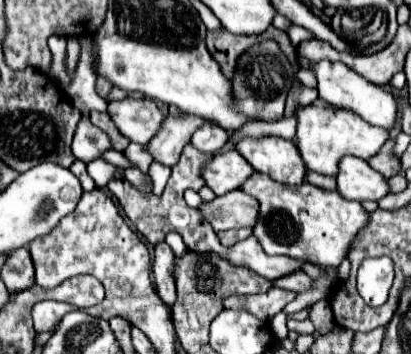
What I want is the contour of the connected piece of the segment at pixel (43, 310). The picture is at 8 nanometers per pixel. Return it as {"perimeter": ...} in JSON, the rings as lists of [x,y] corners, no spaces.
{"perimeter":[[[41,301],[33,307],[33,323],[35,323],[35,331],[37,333],[45,333],[49,331],[57,321],[61,321],[61,317],[69,311],[73,311],[73,305],[67,303],[57,303],[57,301]]]}

